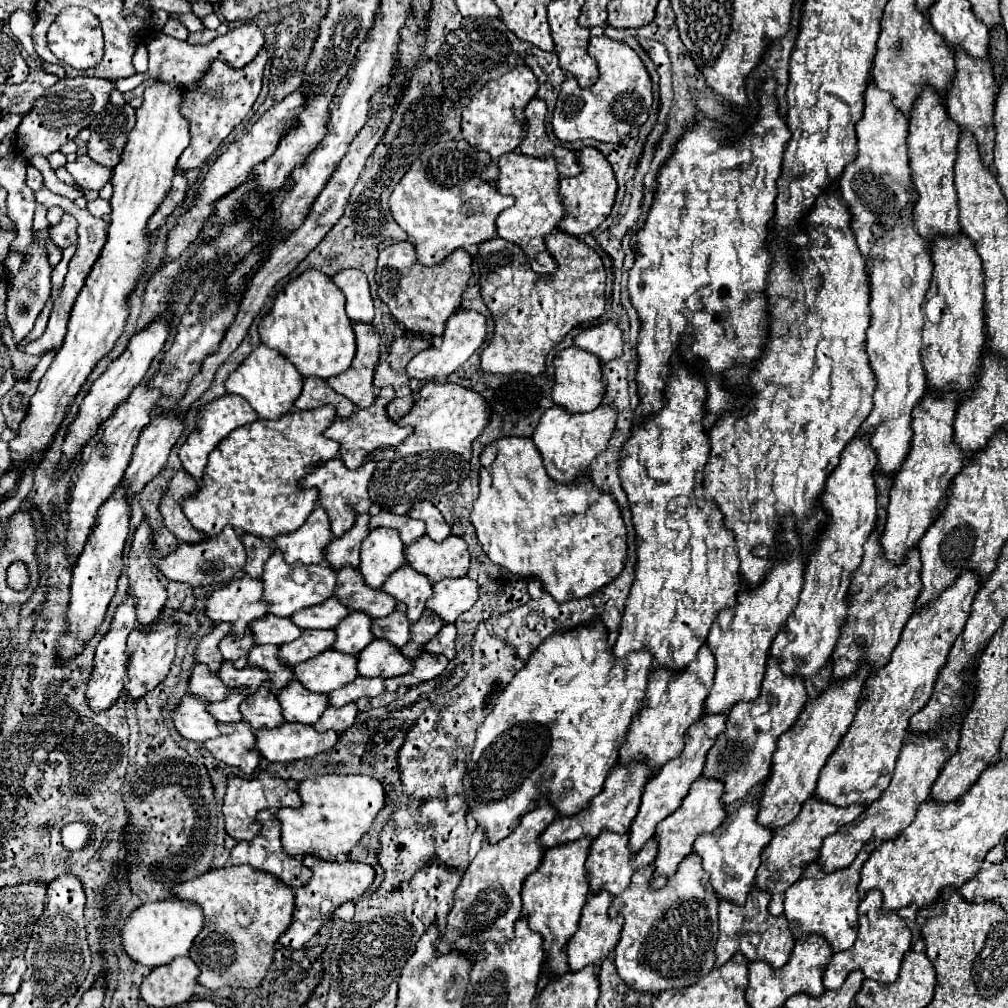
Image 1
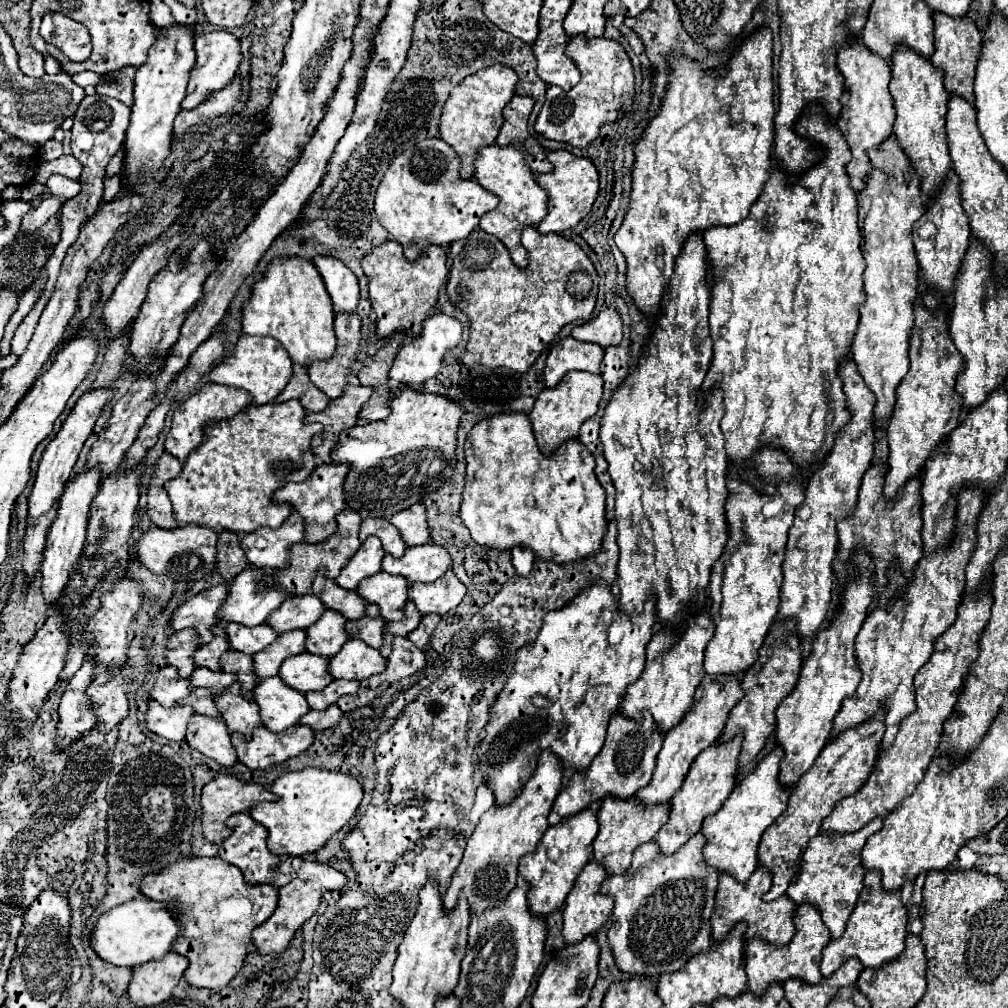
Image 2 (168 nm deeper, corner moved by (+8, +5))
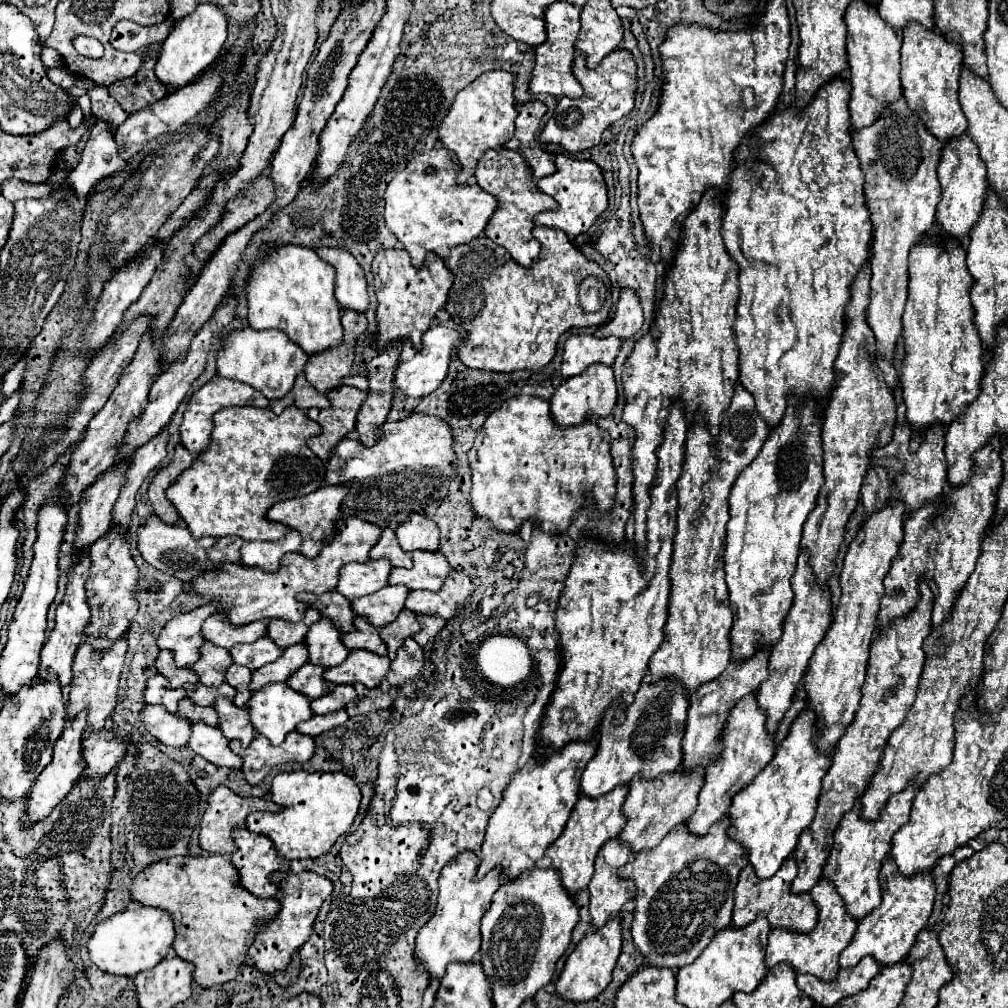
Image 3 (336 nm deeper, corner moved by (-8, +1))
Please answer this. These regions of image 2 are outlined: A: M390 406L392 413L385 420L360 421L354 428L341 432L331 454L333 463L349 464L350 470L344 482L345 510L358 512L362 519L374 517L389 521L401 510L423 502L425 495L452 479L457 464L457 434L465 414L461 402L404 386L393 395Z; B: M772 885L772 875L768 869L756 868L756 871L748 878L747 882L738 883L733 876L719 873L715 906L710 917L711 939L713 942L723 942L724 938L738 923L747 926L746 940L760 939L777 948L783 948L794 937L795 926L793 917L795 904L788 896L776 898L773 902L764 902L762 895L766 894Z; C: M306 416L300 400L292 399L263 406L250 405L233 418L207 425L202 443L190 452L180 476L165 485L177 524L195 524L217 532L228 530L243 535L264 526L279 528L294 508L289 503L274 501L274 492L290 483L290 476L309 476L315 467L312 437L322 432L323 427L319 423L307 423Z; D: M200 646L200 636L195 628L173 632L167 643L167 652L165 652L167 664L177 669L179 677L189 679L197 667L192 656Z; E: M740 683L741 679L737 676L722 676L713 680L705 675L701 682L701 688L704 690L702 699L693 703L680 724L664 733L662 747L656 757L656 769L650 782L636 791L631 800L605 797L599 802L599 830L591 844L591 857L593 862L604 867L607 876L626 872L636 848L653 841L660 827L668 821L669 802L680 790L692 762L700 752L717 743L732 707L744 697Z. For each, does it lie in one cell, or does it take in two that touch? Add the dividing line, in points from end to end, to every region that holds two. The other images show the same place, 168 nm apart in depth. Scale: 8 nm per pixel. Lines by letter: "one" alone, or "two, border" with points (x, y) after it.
A: one
B: one
C: one
D: one
E: two, border (632, 799), (644, 806), (668, 804)

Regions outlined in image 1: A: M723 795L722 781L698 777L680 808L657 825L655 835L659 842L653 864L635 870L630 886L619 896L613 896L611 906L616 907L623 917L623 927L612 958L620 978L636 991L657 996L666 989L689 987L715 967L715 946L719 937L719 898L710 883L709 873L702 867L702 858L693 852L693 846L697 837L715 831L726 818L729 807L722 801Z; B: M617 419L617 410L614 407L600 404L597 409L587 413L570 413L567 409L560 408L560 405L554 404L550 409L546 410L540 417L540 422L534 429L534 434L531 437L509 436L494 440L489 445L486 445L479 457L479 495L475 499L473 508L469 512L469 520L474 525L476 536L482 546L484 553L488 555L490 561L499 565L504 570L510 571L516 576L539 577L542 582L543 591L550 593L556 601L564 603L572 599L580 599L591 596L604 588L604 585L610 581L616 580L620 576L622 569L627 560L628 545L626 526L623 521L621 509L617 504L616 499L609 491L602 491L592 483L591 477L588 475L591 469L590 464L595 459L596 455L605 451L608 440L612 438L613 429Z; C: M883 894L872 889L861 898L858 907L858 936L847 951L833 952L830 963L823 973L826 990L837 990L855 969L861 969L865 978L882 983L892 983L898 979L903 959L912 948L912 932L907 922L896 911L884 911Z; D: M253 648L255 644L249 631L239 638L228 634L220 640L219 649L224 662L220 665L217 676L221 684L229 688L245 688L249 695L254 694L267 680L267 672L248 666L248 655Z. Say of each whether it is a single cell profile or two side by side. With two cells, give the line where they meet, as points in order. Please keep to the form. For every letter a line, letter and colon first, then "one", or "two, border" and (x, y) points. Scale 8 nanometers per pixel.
A: two, border (692, 852), (679, 863), (662, 886), (654, 889), (650, 885), (654, 878), (653, 864)
B: two, border (531, 437), (542, 457), (545, 470), (553, 479), (571, 482), (579, 475), (587, 475)
C: one
D: two, border (224, 661), (227, 660), (236, 668), (247, 666)

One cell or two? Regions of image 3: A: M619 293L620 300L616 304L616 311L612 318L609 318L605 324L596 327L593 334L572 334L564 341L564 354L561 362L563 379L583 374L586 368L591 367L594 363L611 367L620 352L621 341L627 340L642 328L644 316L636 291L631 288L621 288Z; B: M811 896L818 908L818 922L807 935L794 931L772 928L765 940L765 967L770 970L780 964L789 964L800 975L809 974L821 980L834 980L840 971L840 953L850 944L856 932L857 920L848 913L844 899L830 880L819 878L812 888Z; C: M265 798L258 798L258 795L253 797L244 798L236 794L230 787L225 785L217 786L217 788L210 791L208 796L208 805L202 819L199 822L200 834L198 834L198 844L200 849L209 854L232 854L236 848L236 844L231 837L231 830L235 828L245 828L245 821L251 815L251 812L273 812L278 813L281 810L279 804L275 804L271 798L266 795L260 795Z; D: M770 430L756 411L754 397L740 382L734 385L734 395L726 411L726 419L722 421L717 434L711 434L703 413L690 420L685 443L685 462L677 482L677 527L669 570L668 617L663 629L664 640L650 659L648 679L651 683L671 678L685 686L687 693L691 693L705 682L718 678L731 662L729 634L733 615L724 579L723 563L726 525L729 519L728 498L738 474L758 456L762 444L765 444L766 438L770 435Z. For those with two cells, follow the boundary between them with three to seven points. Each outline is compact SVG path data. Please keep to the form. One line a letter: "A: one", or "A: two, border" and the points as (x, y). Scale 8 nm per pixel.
A: two, border (592, 334), (598, 337), (614, 335), (620, 341)
B: one
C: one
D: one

